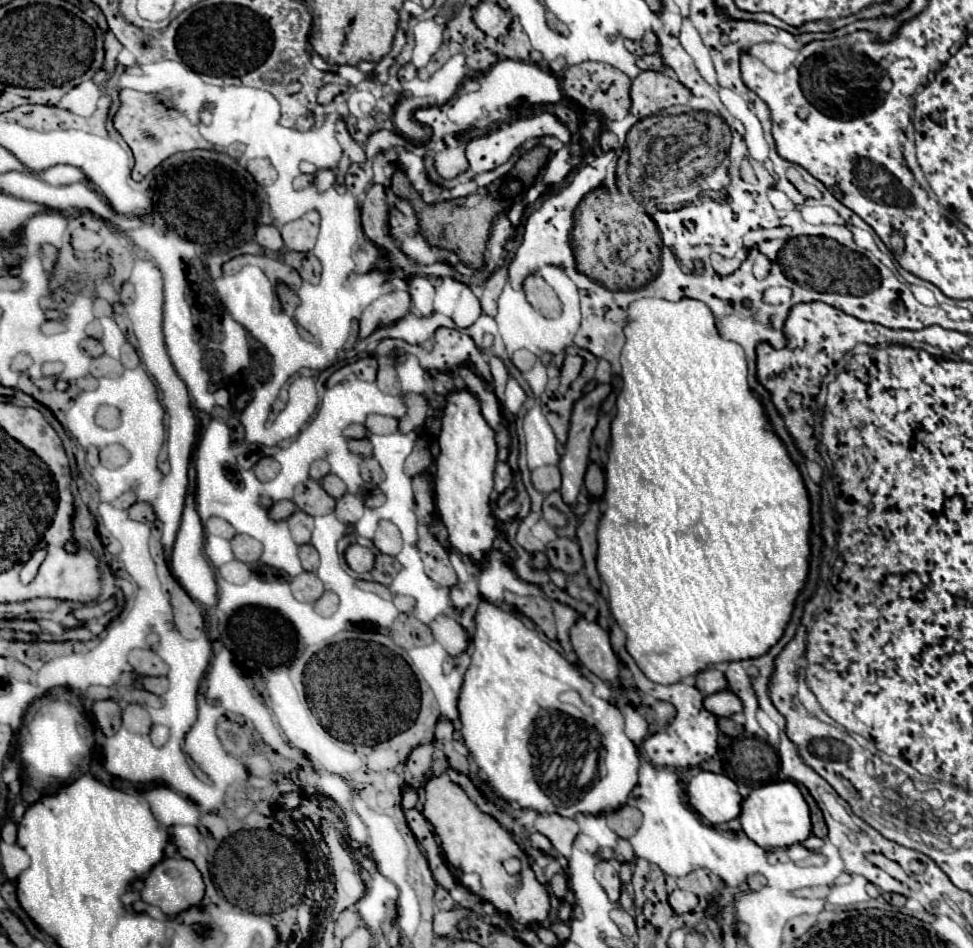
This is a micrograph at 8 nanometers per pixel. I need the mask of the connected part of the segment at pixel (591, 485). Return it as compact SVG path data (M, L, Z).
M590 462L588 470L586 470L586 480L584 480L588 492L596 498L602 498L604 494L604 474L600 470L600 466L596 462Z

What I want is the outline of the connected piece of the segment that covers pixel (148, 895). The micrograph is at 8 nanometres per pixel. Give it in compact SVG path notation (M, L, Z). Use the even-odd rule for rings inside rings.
M166 858L152 868L142 890L142 900L162 908L164 914L178 914L204 898L204 880L192 860ZM166 870L178 870L178 878L170 878Z

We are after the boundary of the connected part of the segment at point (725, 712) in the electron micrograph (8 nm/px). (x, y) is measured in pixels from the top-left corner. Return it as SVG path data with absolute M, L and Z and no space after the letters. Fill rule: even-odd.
M718 692L704 698L704 708L718 718L726 718L742 712L744 706L734 692Z

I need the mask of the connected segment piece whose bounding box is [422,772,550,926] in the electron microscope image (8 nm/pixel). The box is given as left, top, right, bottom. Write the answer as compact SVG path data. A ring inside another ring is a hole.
M442 772L440 776L430 776L426 780L422 814L426 816L426 820L432 824L434 832L438 834L440 846L442 846L444 856L450 862L450 866L454 866L454 870L459 870L462 875L478 874L481 881L478 896L492 902L500 912L510 914L514 920L518 920L526 926L540 924L542 920L548 918L548 910L550 910L548 890L544 884L538 882L526 852L514 840L512 832L502 828L502 824L494 816L482 812L468 798L468 794L456 782L450 780L450 776L446 772ZM512 856L516 856L524 862L524 882L508 876L508 872L502 866L502 862Z

